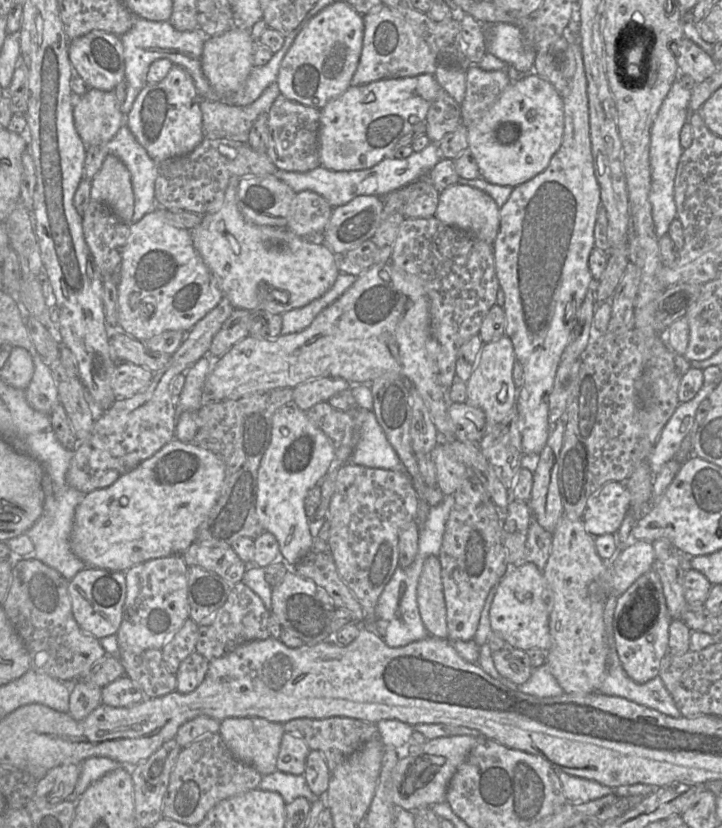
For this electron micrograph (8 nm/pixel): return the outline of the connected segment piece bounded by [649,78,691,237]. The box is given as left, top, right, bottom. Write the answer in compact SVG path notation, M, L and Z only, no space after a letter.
M679 78L672 84L665 97L650 130L649 160L651 168L651 187L649 201L652 207L652 219L658 237L668 235L671 222L677 218L674 200L674 181L680 157L684 149L680 145L680 131L688 122L691 90L682 87Z

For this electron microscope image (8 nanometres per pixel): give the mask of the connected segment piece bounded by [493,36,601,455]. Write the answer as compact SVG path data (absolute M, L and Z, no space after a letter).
M577 36L570 37L570 42L575 67L568 93L562 97L564 131L561 145L544 171L513 188L508 200L499 209L499 230L493 243L496 276L505 295L502 307L507 319L505 335L512 341L516 360L524 371L524 384L518 391L515 409L520 417L522 451L526 455L539 455L549 437L549 396L562 353L570 340L572 325L592 285L588 259L595 248L594 227L601 205L591 152L587 80L582 49Z

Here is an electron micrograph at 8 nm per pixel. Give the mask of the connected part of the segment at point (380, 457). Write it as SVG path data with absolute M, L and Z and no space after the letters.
M359 409L359 412L361 412L361 435L348 463L406 472L399 456L378 424L373 411Z

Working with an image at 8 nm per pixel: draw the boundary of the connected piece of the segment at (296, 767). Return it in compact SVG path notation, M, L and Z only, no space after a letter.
M285 732L280 743L276 769L294 775L304 774L309 751L302 737Z

